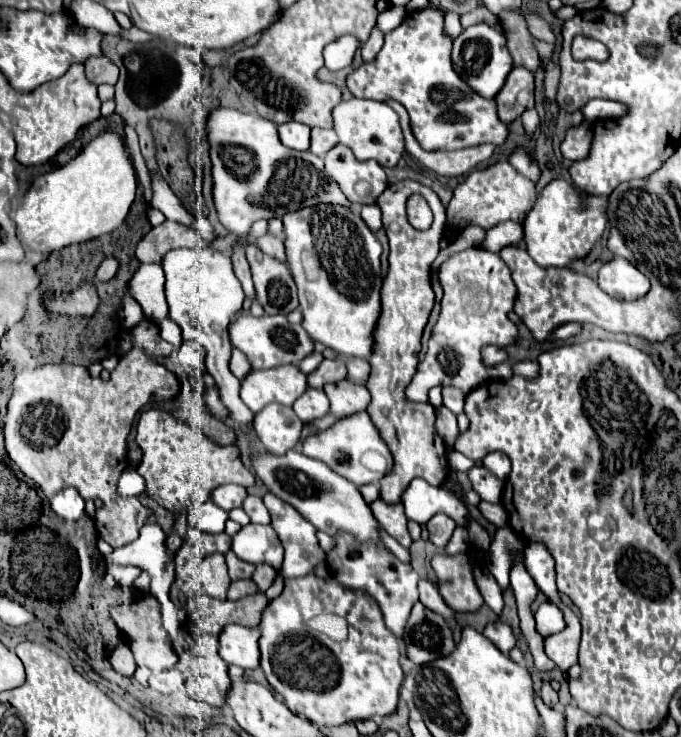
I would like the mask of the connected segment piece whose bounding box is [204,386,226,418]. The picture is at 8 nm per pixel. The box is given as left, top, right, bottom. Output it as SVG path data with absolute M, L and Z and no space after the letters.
M206 387L204 392L204 402L206 402L206 406L210 408L210 412L214 412L214 416L218 416L218 418L226 418L226 410L222 408L222 404L220 404L220 400L218 400L218 388L214 387Z

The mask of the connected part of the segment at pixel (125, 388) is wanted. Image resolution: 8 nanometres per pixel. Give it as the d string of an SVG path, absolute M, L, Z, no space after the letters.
M136 324L132 328L132 336L134 336L132 350L120 358L108 382L92 378L86 367L72 364L46 364L36 370L22 372L22 382L14 380L14 392L4 416L6 450L8 456L16 462L16 466L28 478L32 478L48 498L52 498L58 490L72 486L82 496L90 498L96 496L102 500L116 496L122 500L122 496L116 492L116 486L122 470L126 468L126 438L130 434L130 426L138 410L148 402L162 402L178 394L180 384L176 376L155 360L155 355L162 351L175 349L160 338L158 326Z

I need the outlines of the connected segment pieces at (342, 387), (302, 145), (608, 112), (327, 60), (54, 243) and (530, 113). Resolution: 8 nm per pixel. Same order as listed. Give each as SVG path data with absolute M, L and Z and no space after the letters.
M340 380L338 384L326 384L324 392L330 400L330 412L336 420L358 414L366 410L370 404L368 388L360 384L352 384L348 380Z
M284 122L278 126L280 140L284 146L292 150L308 150L310 148L310 126L302 122Z
M590 100L588 104L582 106L580 110L584 114L584 122L592 124L592 120L600 120L600 118L614 118L614 116L622 116L624 106L618 102L608 102L608 100Z
M350 34L332 40L324 48L324 64L326 64L326 68L336 72L336 70L342 70L342 68L350 66L358 48L360 48L360 40L356 36L350 36Z
M110 130L98 134L66 166L38 176L32 182L26 196L22 198L22 202L18 204L18 208L12 212L14 222L18 224L18 234L20 234L24 248L38 250L38 252L56 252L68 244L86 242L86 240L92 240L92 238L98 238L102 234L116 230L122 224L122 220L126 218L126 214L136 198L136 186L138 186L136 170L134 170L124 136L110 132Z
M528 108L528 110L524 110L524 114L520 116L522 118L522 124L524 124L524 130L528 132L528 134L532 134L534 130L536 130L536 126L538 126L538 112L534 110L534 108Z

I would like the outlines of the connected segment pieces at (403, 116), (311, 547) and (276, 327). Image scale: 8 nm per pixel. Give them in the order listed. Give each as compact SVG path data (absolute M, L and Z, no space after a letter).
M388 100L386 103L400 116L400 126L402 126L402 132L406 138L406 150L414 158L418 158L426 168L434 170L440 176L448 176L448 178L464 176L464 174L472 172L478 164L486 162L494 152L492 144L482 144L482 146L452 150L452 152L426 152L420 148L420 144L416 142L416 138L410 130L410 120L408 120L406 109L394 100Z
M272 492L266 494L266 508L272 514L272 528L278 532L282 546L286 550L284 554L284 564L282 564L282 572L286 578L294 578L294 576L306 576L310 574L318 564L326 566L326 552L320 548L318 538L316 538L316 528L304 520L290 504L278 500L278 496L274 496Z
M238 314L238 318L230 324L228 332L232 346L240 348L248 356L252 368L256 370L274 368L280 364L300 364L300 360L312 354L314 350L314 340L306 334L306 330L300 324L290 324L282 314L276 316L266 314L262 318L254 318L250 314Z

